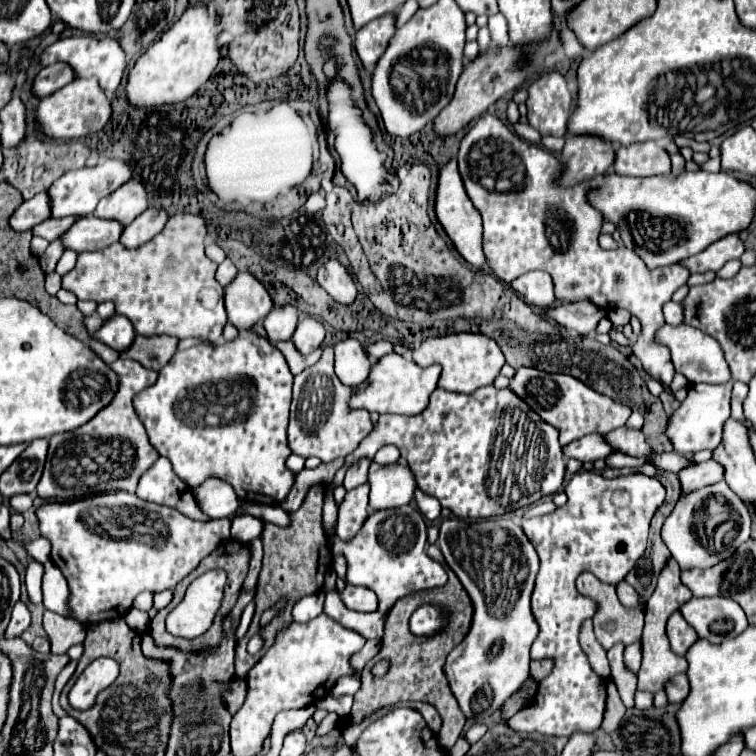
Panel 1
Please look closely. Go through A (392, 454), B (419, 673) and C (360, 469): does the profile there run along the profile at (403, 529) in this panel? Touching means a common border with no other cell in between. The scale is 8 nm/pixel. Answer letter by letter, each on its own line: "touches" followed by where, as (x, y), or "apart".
A: apart
B: touches (428, 588)
C: apart

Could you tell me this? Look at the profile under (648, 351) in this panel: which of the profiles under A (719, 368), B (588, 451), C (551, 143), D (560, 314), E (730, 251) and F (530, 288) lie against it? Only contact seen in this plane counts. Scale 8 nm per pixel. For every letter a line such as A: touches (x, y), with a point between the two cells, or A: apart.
A: touches (667, 347)
B: apart
C: touches (548, 150)
D: touches (586, 300)
E: touches (686, 266)
F: touches (539, 270)

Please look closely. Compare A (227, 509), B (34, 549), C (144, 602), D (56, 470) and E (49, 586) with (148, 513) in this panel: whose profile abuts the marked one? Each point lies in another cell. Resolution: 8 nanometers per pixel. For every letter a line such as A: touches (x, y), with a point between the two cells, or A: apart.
A: touches (219, 518)
B: touches (50, 544)
C: touches (139, 593)
D: touches (91, 495)
E: touches (69, 591)

